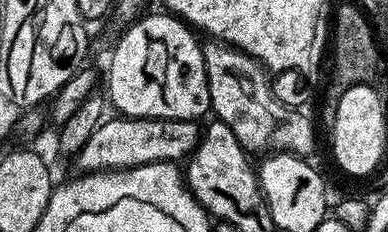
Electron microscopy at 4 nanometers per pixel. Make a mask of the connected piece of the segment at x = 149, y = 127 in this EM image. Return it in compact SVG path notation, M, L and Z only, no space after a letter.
M128 116L118 120L103 119L92 138L73 157L82 174L108 172L123 168L139 168L145 164L168 164L182 162L189 157L198 145L200 128L193 120L161 120L151 116Z

